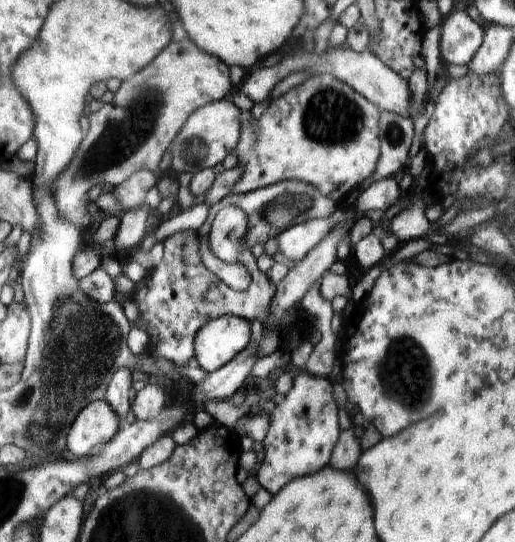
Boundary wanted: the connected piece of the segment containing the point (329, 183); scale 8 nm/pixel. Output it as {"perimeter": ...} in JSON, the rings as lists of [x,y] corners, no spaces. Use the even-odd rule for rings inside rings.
{"perimeter":[[[329,74],[310,76],[281,97],[268,99],[267,109],[259,120],[250,114],[244,117],[236,149],[238,164],[244,165],[244,174],[234,185],[232,193],[253,192],[283,180],[297,180],[314,185],[334,203],[341,199],[341,195],[349,196],[375,173],[379,161],[378,121],[383,111],[382,107],[367,101],[350,85]]]}

